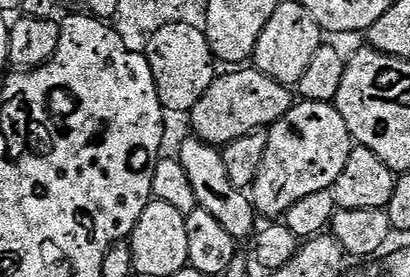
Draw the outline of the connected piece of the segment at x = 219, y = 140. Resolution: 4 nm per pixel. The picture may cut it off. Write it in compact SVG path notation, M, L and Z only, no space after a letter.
M248 66L243 70L229 72L232 72L229 76L217 75L210 90L198 98L190 113L192 128L196 131L193 132L195 139L205 140L207 144L223 146L251 132L267 129L281 120L294 103L294 97L288 93L291 91L285 85L257 72L255 67Z

